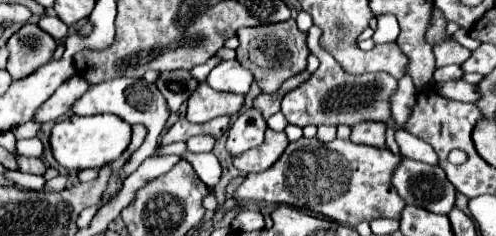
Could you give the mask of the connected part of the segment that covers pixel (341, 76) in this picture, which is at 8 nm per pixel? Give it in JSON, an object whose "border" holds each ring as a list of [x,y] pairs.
{"border":[[[312,26],[308,30],[308,48],[320,60],[318,70],[302,86],[288,92],[282,100],[282,114],[290,124],[300,128],[314,124],[332,124],[332,126],[354,126],[354,122],[386,122],[390,118],[390,98],[396,94],[398,80],[386,72],[374,74],[346,74],[338,62],[318,44],[320,28]]]}

